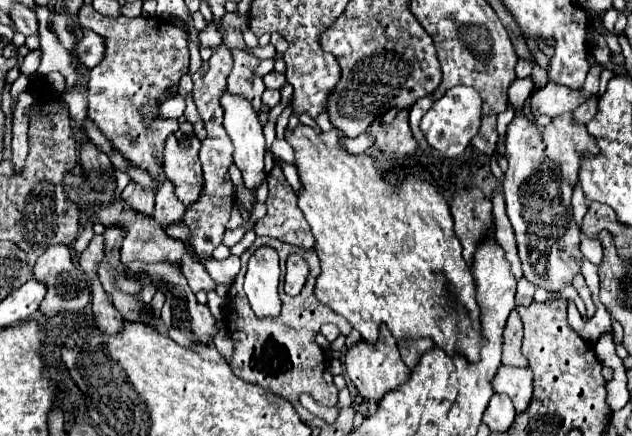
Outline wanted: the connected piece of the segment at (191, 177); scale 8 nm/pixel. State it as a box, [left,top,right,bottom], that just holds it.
[163,131,201,207]

